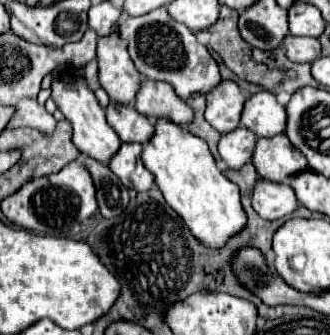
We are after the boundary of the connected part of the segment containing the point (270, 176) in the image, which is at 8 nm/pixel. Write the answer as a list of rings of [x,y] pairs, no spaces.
[[[278,134],[276,138],[260,138],[252,164],[258,174],[270,182],[284,182],[286,178],[308,170],[304,154],[290,144],[286,134]]]

